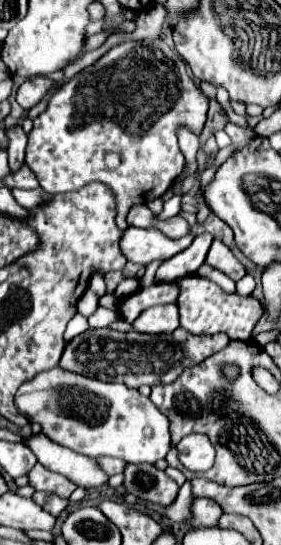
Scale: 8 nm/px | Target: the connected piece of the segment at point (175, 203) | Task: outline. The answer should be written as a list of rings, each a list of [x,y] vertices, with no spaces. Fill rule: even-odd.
[[[175,195],[175,197],[169,199],[169,201],[165,201],[165,203],[163,203],[163,211],[157,215],[157,219],[169,219],[169,217],[177,215],[177,213],[179,213],[179,205],[181,205],[181,197],[179,197],[179,195]]]

